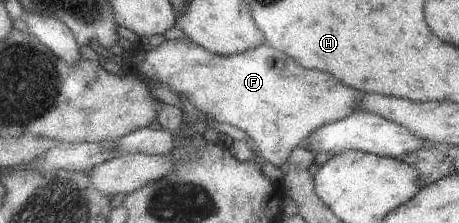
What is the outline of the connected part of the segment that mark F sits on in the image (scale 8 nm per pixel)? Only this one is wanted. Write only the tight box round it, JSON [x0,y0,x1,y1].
[136,40,363,168]

